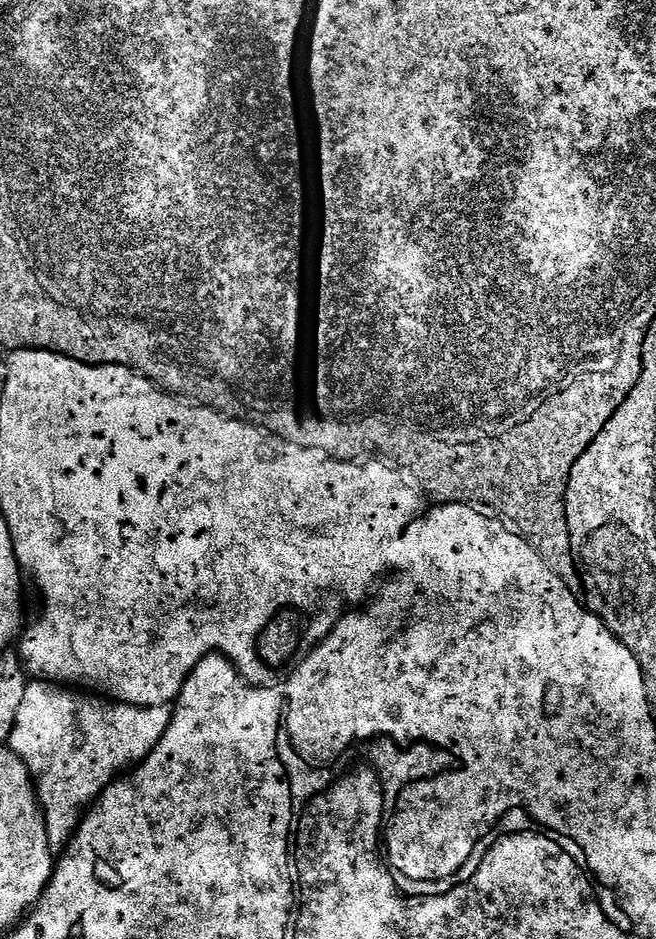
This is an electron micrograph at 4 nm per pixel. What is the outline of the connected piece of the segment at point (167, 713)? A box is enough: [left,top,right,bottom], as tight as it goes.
[6,680,173,853]

